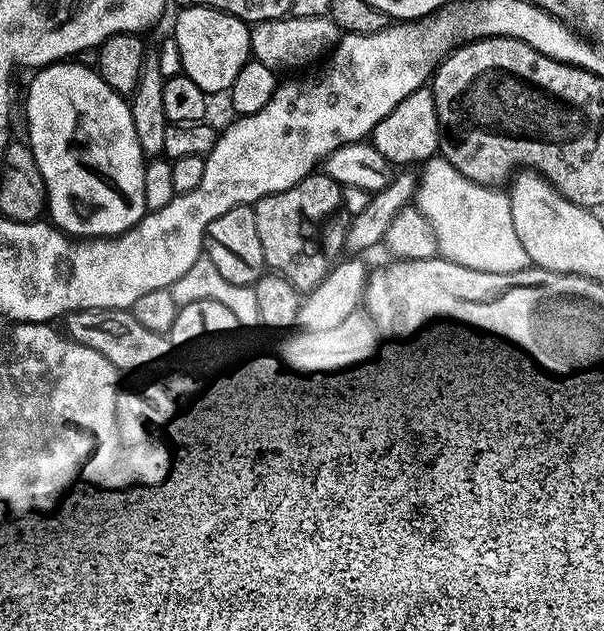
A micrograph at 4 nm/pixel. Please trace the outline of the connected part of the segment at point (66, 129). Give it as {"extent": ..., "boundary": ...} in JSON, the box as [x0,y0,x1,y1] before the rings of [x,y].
{"extent":[27,61,149,241],"boundary":[[[65,61],[45,66],[28,91],[27,142],[42,169],[48,190],[47,214],[65,235],[77,241],[119,239],[149,214],[146,205],[146,156],[134,133],[134,117],[129,100],[114,93],[99,70],[83,67],[80,61]]]}

